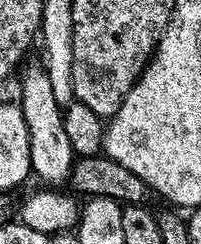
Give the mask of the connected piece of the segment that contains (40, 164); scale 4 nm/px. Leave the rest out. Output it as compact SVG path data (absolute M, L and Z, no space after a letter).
M35 65L35 67L30 67L26 71L26 76L22 79L22 99L20 98L20 106L22 108L22 112L24 113L24 121L26 122L26 131L30 135L28 137L28 149L30 150L30 170L33 172L35 176L39 175L40 178L43 179L43 184L46 185L56 185L52 183L62 183L65 184L67 180L70 178L70 171L73 168L74 162L76 160L76 156L74 154L74 150L72 149L72 141L68 141L68 133L64 133L64 121L62 120L63 106L58 105L56 103L55 94L52 93L51 82L48 81L48 77L46 76L46 72L43 70L41 66Z

